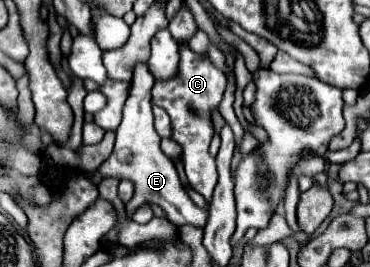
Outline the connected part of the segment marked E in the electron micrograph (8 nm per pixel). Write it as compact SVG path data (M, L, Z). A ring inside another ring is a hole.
M139 63L135 67L133 73L133 87L129 91L129 97L123 105L123 121L117 127L117 139L115 139L115 149L109 155L109 159L99 167L99 171L103 173L103 177L117 177L117 179L129 179L135 183L135 195L133 199L125 205L127 217L132 218L133 211L137 207L141 207L143 203L155 203L161 205L161 209L165 211L167 219L175 225L175 227L183 227L183 225L195 225L195 227L205 227L207 223L207 209L197 207L189 195L185 193L177 169L171 163L171 159L167 155L163 155L159 141L161 137L157 135L155 127L153 127L153 113L151 113L151 87L153 87L155 79L151 77L149 69L145 63Z

